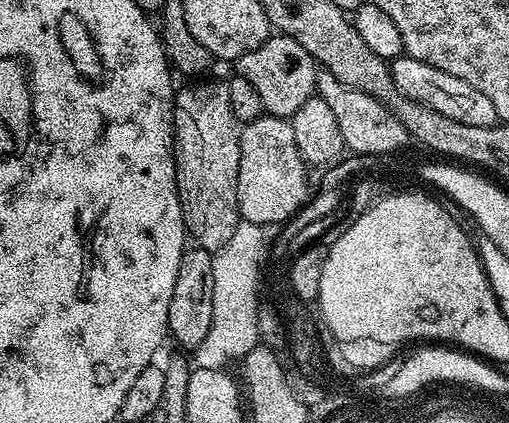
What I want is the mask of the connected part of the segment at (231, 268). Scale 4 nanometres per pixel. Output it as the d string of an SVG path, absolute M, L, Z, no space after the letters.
M241 220L236 226L236 230L233 231L232 237L230 237L229 241L226 242L226 244L220 249L222 251L222 257L220 257L218 261L216 261L216 297L214 297L214 299L212 300L213 319L211 321L211 325L206 337L204 337L203 341L199 343L197 348L195 348L195 351L193 352L194 357L192 356L193 362L195 363L195 366L197 368L223 370L227 366L226 363L228 361L232 360L234 357L237 357L237 359L242 359L254 349L252 343L254 343L254 339L256 339L256 311L254 311L256 265L258 265L258 259L262 258L262 255L264 255L264 247L262 247L262 242L260 242L260 233L262 233L261 226L255 225L254 223L250 223L246 220Z

